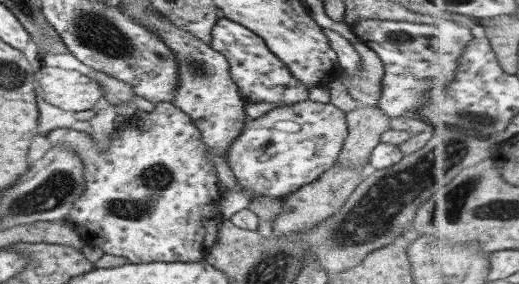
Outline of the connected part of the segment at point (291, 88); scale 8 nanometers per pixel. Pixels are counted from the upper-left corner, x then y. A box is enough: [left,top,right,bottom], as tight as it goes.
[211,17,308,106]

